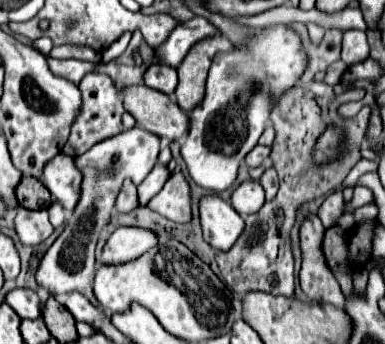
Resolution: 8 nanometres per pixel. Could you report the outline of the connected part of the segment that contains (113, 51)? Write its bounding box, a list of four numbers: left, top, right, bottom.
[102,32,132,63]

